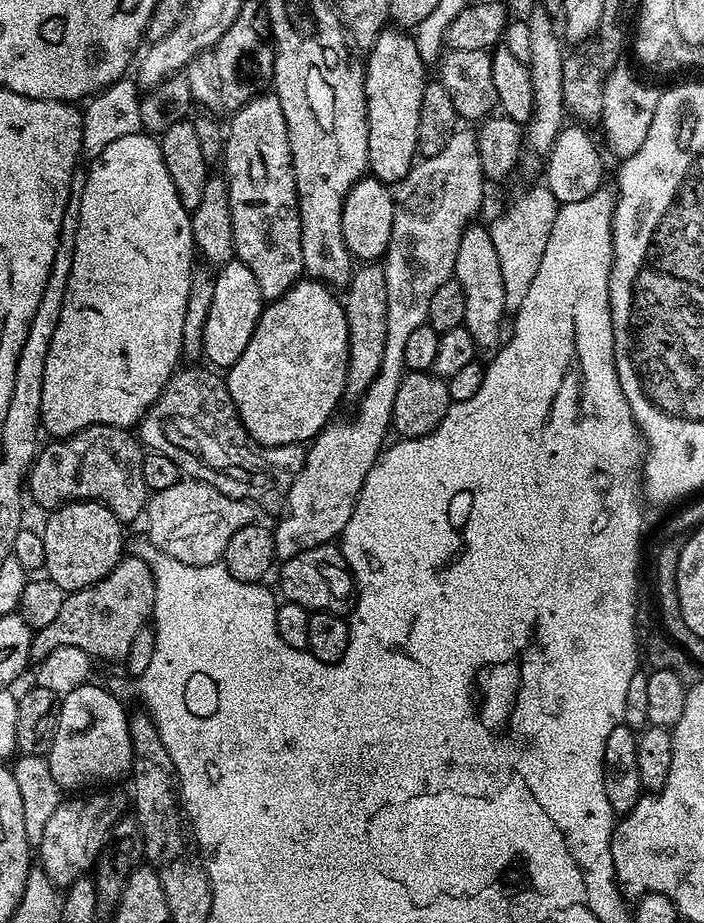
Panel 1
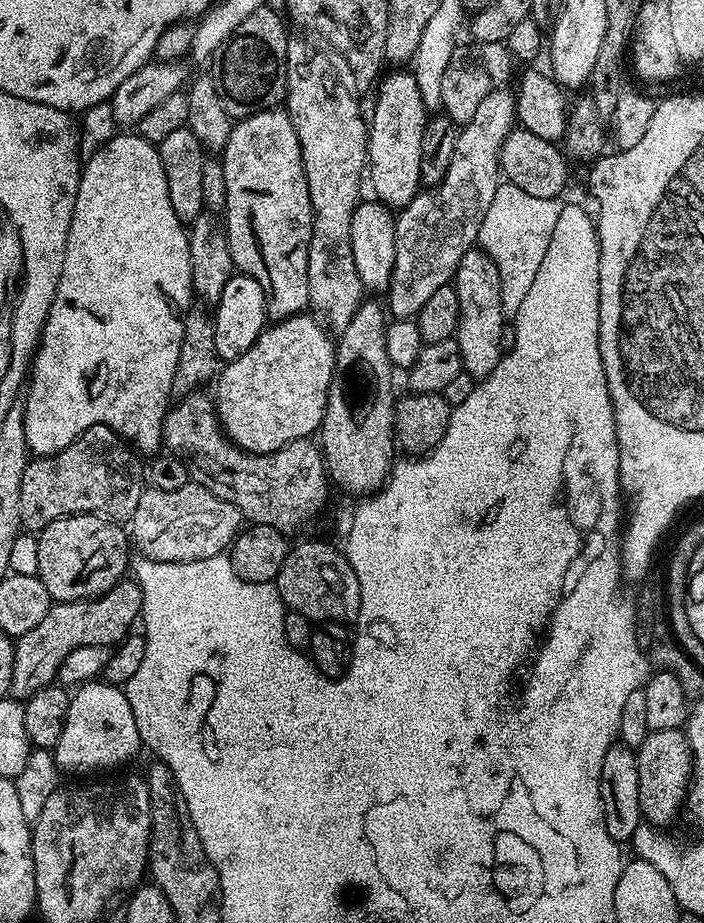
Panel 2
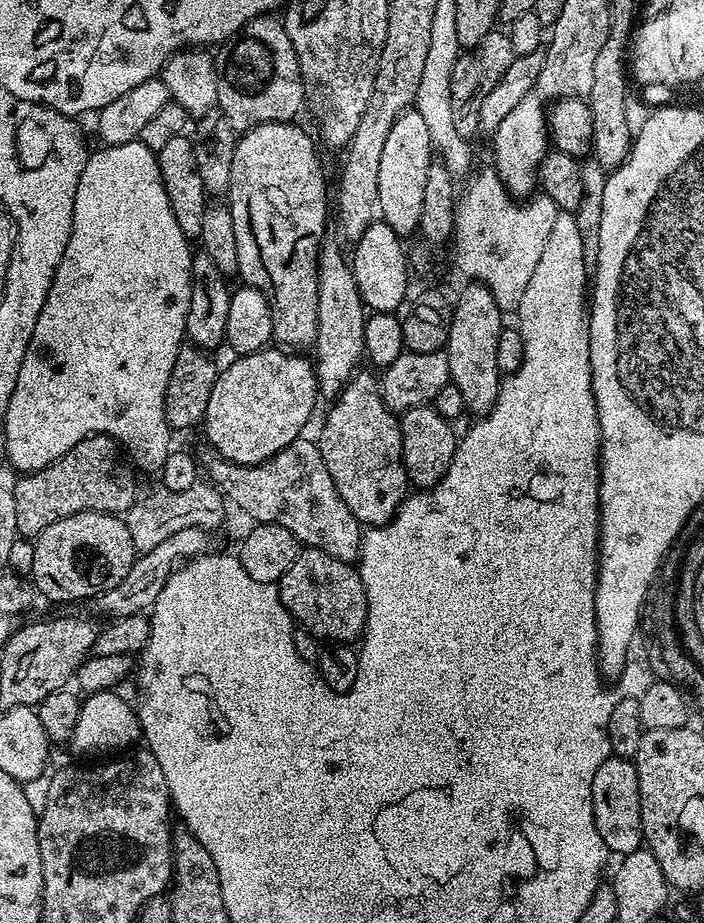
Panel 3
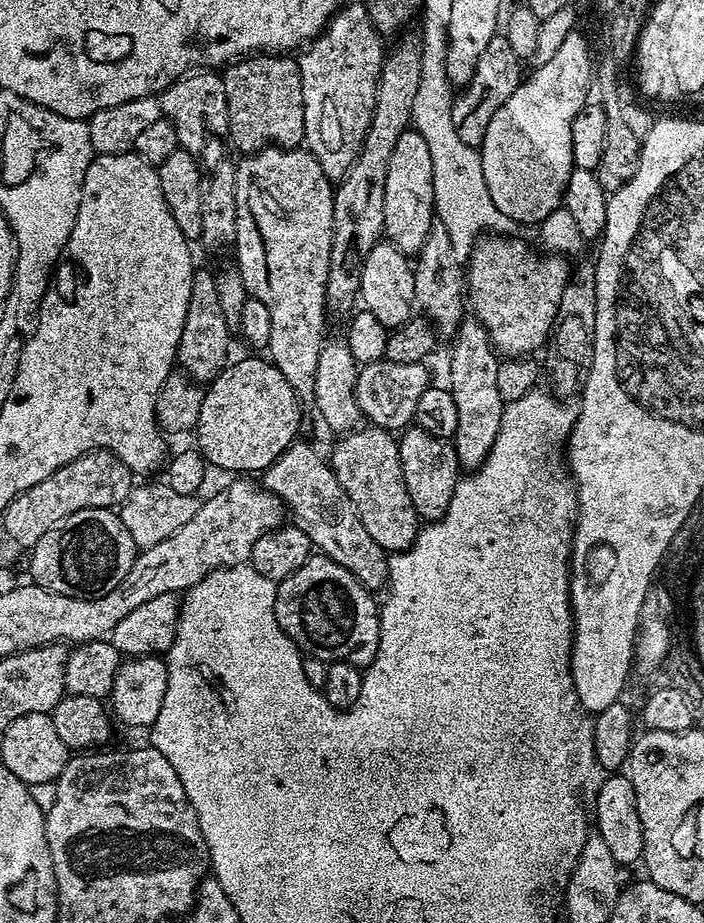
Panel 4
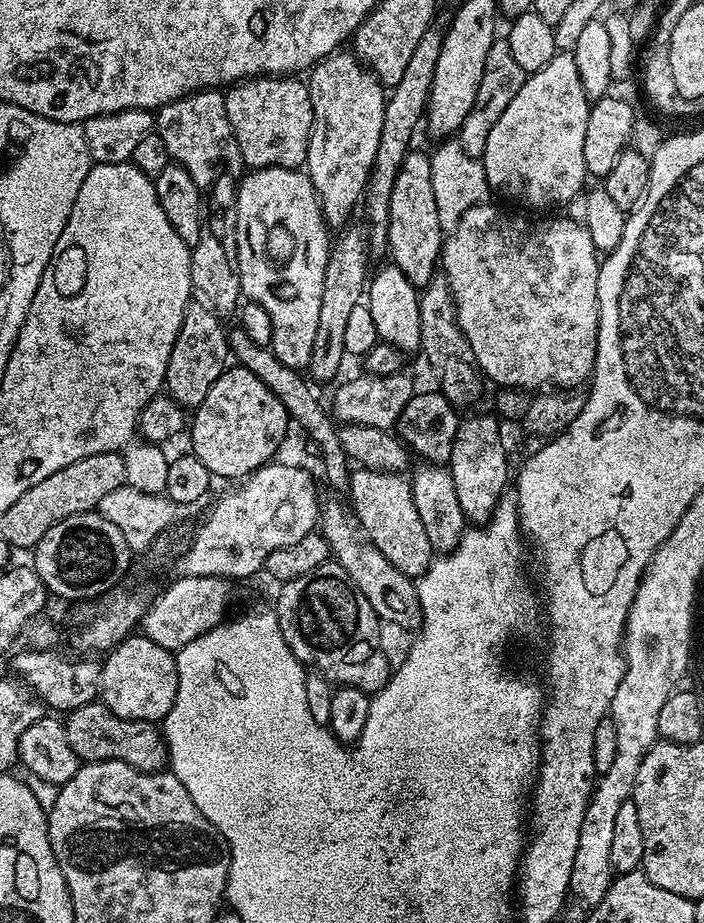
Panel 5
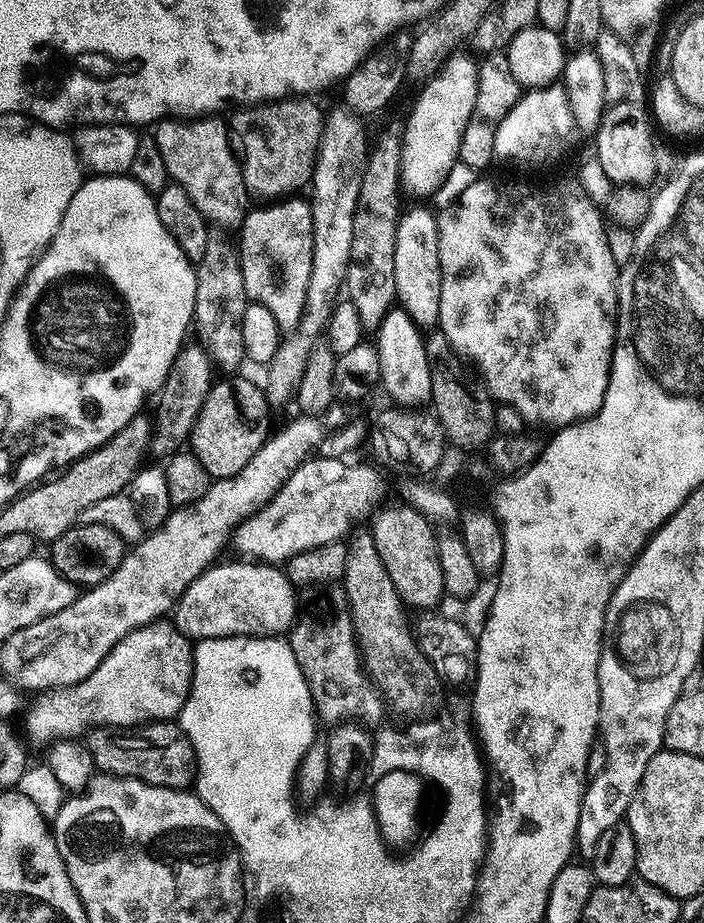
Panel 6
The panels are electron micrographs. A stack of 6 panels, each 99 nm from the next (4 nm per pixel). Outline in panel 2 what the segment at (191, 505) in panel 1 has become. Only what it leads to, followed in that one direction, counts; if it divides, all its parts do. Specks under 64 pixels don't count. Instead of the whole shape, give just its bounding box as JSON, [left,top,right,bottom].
[130,482,242,562]

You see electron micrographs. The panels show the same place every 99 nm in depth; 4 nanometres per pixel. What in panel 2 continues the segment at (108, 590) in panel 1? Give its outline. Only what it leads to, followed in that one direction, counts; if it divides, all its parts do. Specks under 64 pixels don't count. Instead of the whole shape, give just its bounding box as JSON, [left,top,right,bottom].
[11,578,143,702]

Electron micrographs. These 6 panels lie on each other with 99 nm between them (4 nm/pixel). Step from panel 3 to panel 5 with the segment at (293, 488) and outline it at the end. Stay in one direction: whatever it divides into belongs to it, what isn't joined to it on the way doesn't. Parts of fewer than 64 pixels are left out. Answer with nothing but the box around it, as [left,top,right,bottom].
[318,499,422,629]

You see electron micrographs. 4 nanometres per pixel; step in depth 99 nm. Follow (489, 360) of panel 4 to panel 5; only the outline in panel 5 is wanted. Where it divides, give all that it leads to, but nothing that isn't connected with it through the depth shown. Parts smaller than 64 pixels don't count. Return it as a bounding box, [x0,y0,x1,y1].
[446,415,509,526]

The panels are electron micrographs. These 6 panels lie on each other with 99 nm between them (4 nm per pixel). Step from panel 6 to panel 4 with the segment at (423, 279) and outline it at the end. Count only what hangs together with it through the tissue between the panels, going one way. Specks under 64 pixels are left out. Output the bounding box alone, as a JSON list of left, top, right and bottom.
[384,130,436,257]

